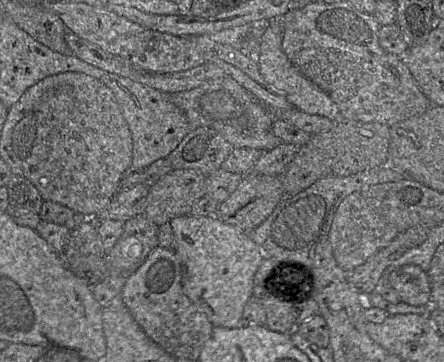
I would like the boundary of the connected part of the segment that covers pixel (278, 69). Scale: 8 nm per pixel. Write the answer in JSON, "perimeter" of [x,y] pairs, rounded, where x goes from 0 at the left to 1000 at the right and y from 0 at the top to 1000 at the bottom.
{"perimeter":[[[613,55],[597,64],[597,80],[583,119],[579,177],[586,204],[599,229],[633,254],[662,298],[691,315],[734,323],[748,334],[768,331],[764,301],[752,279],[685,210],[680,199],[655,174],[637,141],[633,55]]]}

